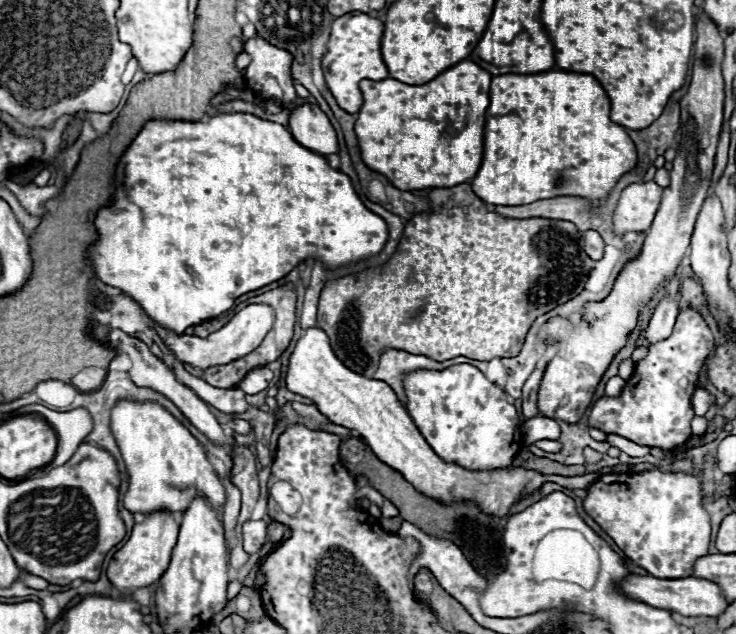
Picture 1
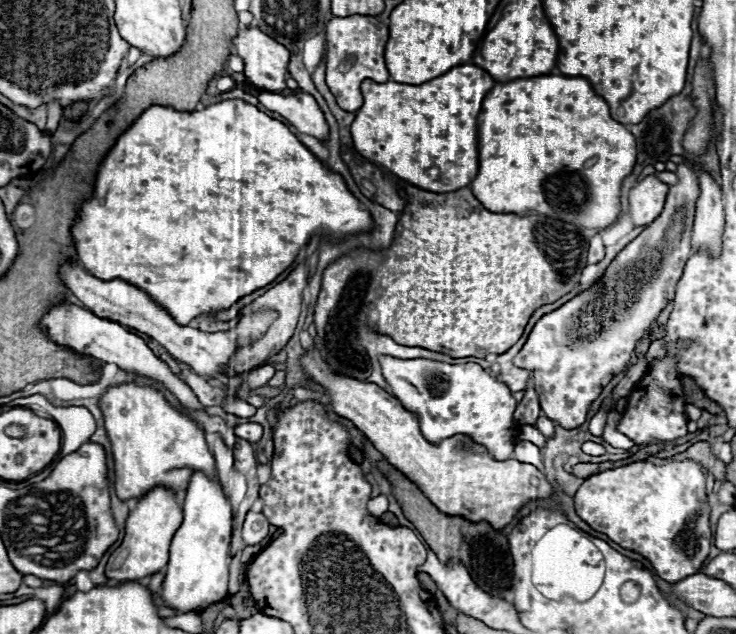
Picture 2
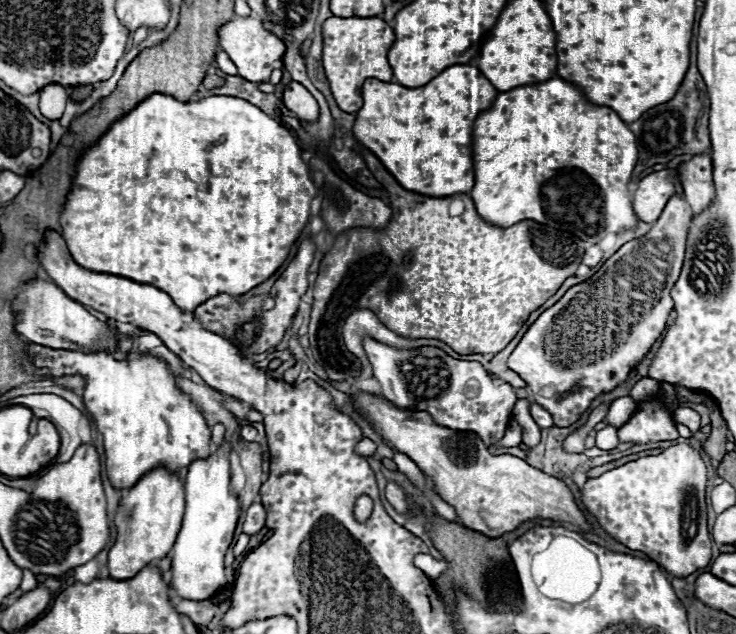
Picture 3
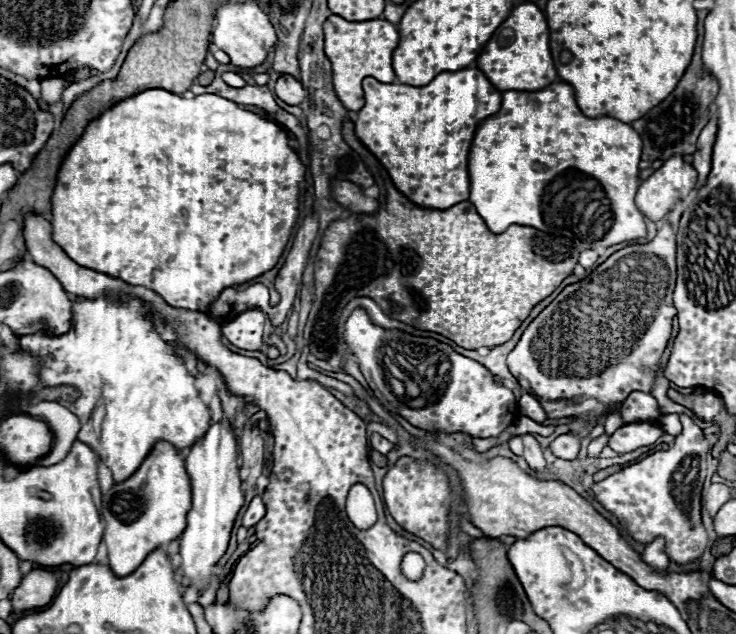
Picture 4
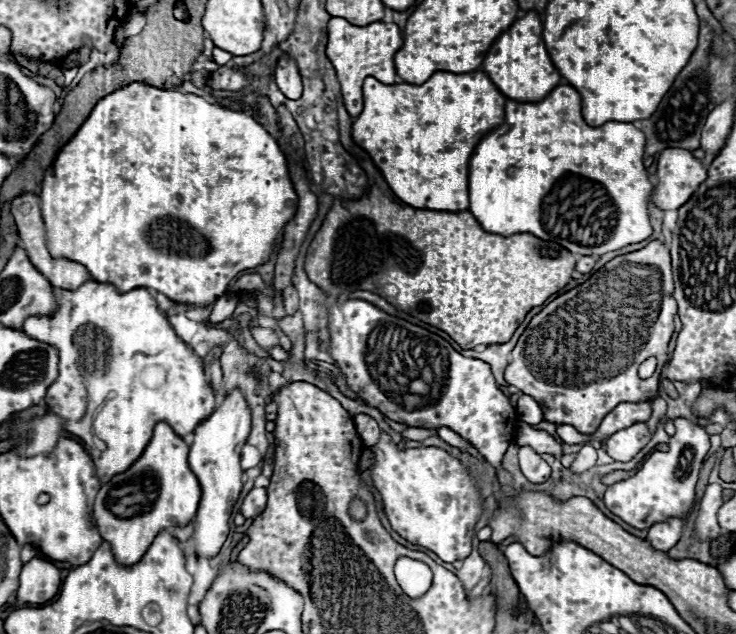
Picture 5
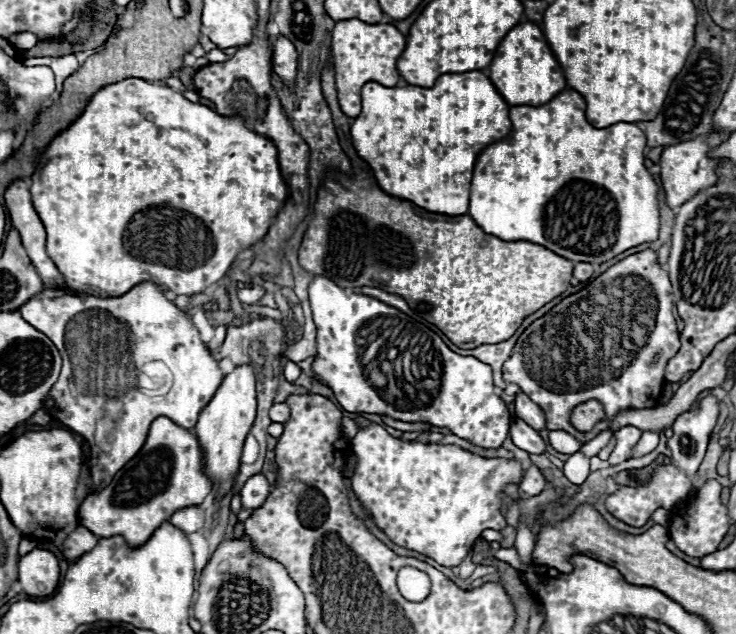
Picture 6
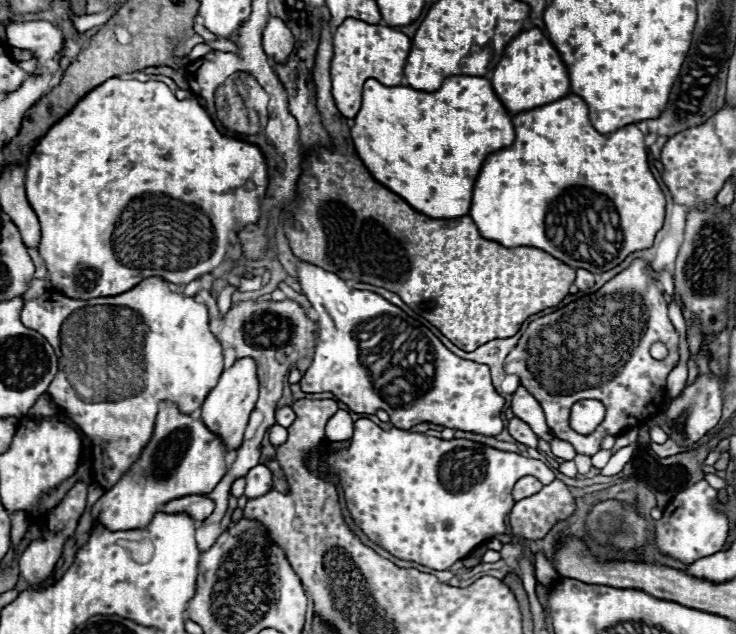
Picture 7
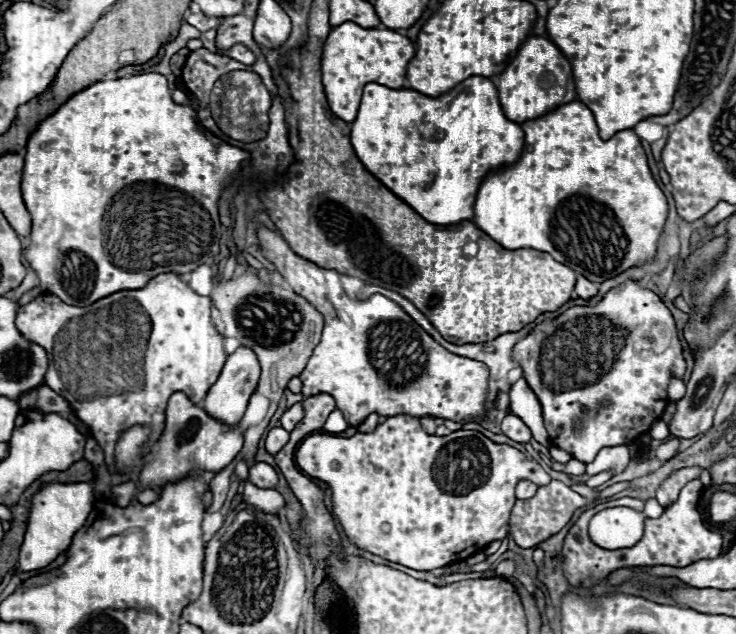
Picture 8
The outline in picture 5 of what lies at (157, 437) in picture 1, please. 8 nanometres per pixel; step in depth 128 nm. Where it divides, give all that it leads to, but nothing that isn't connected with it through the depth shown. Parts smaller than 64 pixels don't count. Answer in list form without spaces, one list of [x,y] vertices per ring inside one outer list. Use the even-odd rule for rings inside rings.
[[[88,282],[76,292],[56,288],[56,298],[58,312],[52,318],[28,318],[24,322],[24,332],[30,338],[58,350],[58,378],[48,388],[45,402],[49,412],[62,414],[66,418],[66,430],[94,452],[100,482],[110,482],[116,474],[126,472],[142,456],[158,422],[170,424],[180,438],[186,438],[214,412],[214,390],[204,378],[202,364],[170,328],[166,316],[158,310],[152,294],[146,288],[134,288],[120,294],[112,284]]]

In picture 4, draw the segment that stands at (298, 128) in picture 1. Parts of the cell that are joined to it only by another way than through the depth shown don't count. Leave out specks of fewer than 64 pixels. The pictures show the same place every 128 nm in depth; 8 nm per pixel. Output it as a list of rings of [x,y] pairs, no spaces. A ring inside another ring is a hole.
[[[282,74],[276,80],[276,96],[280,100],[284,100],[290,106],[300,106],[302,102],[308,100],[308,92],[302,88],[302,84],[290,76],[290,74]]]

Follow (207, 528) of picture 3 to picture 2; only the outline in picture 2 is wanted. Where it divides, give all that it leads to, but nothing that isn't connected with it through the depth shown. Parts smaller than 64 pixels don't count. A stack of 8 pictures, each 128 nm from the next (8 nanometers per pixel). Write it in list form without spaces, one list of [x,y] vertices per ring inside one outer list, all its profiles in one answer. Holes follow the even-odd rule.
[[[194,474],[186,492],[184,522],[172,538],[170,562],[162,584],[162,600],[168,608],[186,614],[202,612],[208,606],[222,602],[228,594],[228,546],[232,534],[232,508],[220,484]]]

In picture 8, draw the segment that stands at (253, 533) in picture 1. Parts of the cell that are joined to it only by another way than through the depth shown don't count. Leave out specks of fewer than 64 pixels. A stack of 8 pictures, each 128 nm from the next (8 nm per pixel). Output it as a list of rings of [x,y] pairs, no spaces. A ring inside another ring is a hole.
[[[258,462],[250,468],[250,482],[258,488],[274,488],[278,484],[278,474],[266,462]]]

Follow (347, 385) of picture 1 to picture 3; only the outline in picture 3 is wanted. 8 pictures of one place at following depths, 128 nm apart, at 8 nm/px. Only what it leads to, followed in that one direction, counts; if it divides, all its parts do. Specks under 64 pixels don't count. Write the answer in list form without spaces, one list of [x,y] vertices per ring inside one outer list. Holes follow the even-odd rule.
[[[358,392],[350,394],[350,402],[392,450],[406,454],[426,476],[432,478],[440,498],[456,510],[460,522],[470,526],[470,530],[498,538],[504,532],[518,528],[522,522],[538,516],[556,522],[570,522],[578,526],[582,534],[590,528],[582,510],[576,506],[572,492],[562,480],[512,454],[488,454],[486,444],[474,432],[436,426],[426,412],[398,408],[384,396]]]

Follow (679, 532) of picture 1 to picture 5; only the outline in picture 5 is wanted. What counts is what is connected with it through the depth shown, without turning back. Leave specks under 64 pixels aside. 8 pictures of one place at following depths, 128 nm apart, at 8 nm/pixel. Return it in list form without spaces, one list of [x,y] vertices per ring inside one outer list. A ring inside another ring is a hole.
[[[686,418],[674,420],[676,434],[670,438],[668,452],[652,452],[642,466],[636,470],[634,476],[620,480],[616,484],[610,484],[604,494],[606,508],[620,516],[626,524],[648,530],[650,526],[658,522],[666,522],[668,518],[678,518],[682,522],[690,520],[694,496],[696,496],[696,482],[700,468],[706,460],[706,454],[710,450],[710,438],[706,430]]]

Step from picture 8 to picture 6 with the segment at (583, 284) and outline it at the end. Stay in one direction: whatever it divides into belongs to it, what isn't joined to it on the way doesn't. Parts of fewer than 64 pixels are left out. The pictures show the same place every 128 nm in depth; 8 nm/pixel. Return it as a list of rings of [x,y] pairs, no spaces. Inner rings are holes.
[[[576,262],[574,264],[574,278],[578,278],[580,282],[584,282],[584,280],[590,280],[592,278],[592,264],[588,264],[588,262]]]

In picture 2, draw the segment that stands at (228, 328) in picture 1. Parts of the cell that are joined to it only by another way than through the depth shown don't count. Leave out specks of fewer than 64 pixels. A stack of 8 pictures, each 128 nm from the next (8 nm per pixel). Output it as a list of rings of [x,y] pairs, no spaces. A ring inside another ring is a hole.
[[[66,262],[60,270],[62,282],[66,284],[66,288],[86,306],[90,308],[96,316],[100,318],[108,318],[114,320],[118,324],[126,324],[130,328],[136,328],[148,336],[152,336],[154,340],[158,340],[176,360],[192,366],[192,370],[196,370],[196,374],[204,376],[204,378],[216,378],[218,374],[222,374],[222,366],[230,360],[230,356],[240,348],[243,343],[250,343],[258,339],[269,325],[274,322],[276,312],[274,310],[257,310],[239,317],[236,328],[226,330],[226,332],[200,332],[196,328],[190,326],[180,326],[176,324],[176,320],[164,310],[160,308],[146,292],[138,290],[136,286],[124,282],[124,280],[100,280],[94,278],[92,274],[86,274],[80,266],[76,266],[74,262]]]

